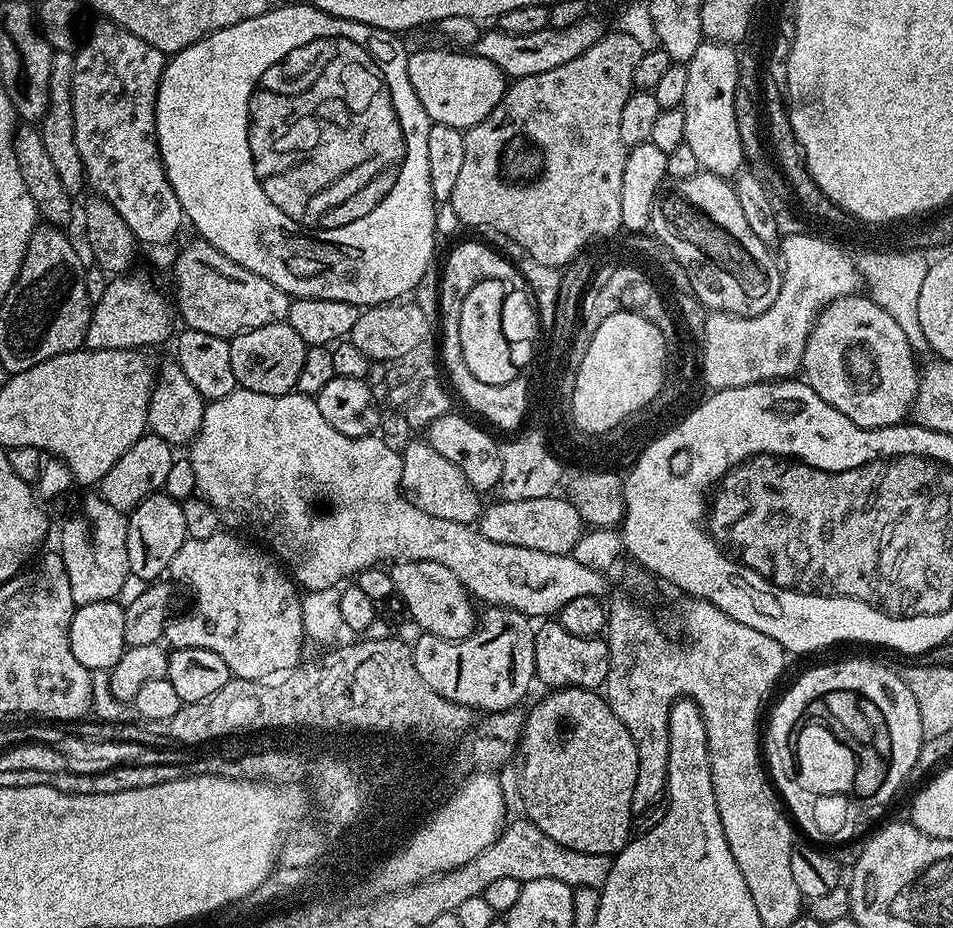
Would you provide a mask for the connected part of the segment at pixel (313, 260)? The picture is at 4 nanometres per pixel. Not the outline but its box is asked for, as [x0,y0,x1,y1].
[156,3,438,306]

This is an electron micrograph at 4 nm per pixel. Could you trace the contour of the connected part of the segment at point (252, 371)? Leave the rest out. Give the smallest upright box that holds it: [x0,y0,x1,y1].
[228,322,309,396]

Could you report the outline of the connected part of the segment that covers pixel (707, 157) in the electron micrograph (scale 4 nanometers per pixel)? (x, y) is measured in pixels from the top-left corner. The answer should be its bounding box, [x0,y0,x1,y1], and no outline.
[683,42,745,178]

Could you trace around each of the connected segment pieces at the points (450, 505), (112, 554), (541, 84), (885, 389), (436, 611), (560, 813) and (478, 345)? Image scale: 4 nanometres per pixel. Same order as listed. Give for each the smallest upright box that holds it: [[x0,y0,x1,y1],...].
[[400,438,482,525],[58,494,130,606],[450,30,644,269],[802,294,920,428],[391,560,478,640],[518,688,638,856],[461,280,518,386]]

